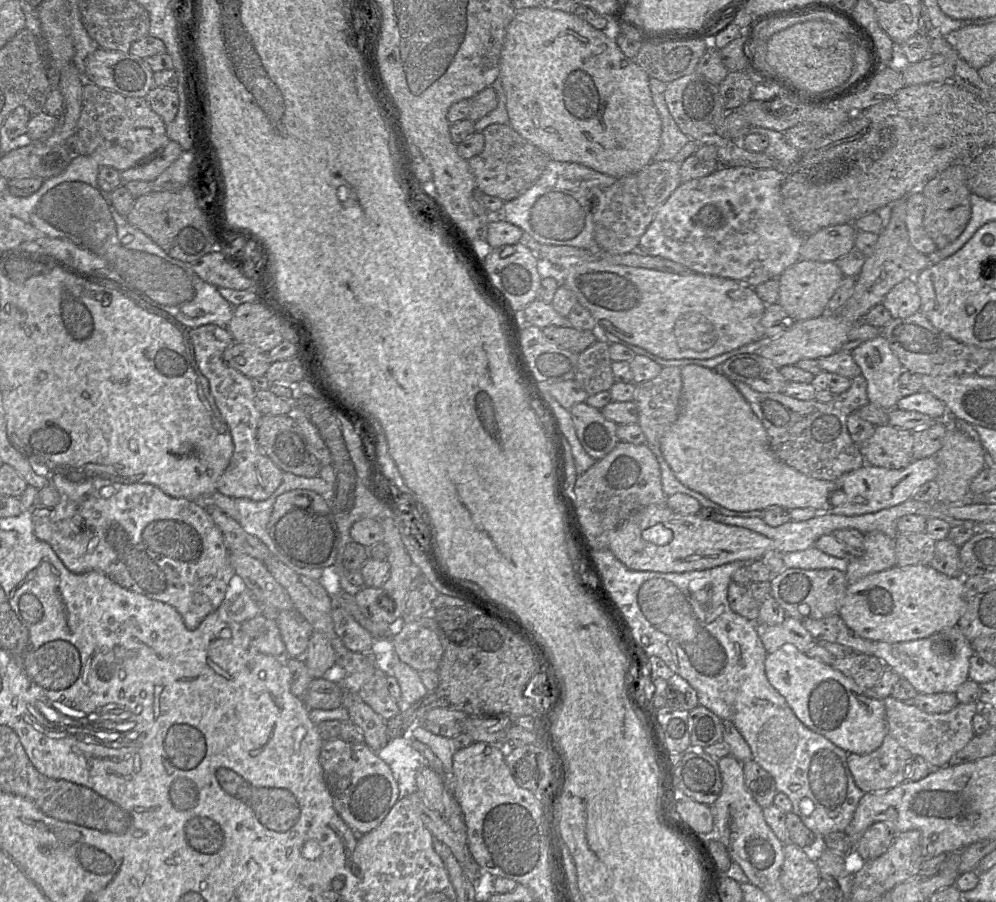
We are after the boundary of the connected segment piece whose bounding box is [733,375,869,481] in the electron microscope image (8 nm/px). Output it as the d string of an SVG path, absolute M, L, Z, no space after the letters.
M862 375L853 378L849 389L830 402L799 400L783 393L762 393L739 381L733 384L765 427L770 448L783 463L806 476L828 481L835 481L866 464L846 424L851 413L869 403L867 381Z

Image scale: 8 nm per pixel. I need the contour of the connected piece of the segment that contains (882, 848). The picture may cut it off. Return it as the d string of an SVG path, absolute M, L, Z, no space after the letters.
M886 822L872 824L856 843L856 851L863 860L872 860L884 854L895 838L895 832Z

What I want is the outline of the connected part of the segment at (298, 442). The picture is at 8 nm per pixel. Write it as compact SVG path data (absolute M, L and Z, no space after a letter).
M262 415L257 427L256 440L260 450L283 472L308 478L318 476L320 463L311 453L305 435L292 415Z

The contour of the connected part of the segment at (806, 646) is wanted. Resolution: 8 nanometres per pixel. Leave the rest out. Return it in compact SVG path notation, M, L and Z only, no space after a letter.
M786 617L777 625L756 622L756 630L768 654L778 650L784 644L791 644L800 652L806 653L816 643L802 623L792 617Z

